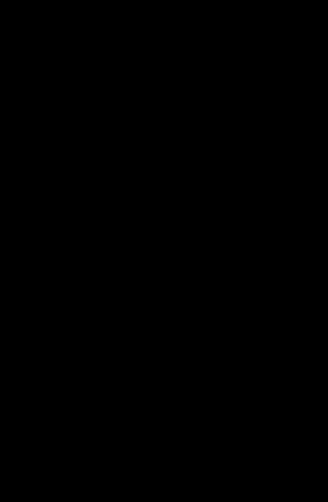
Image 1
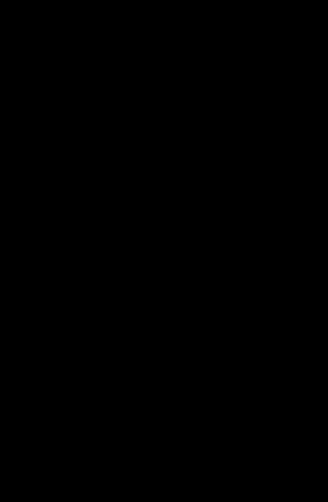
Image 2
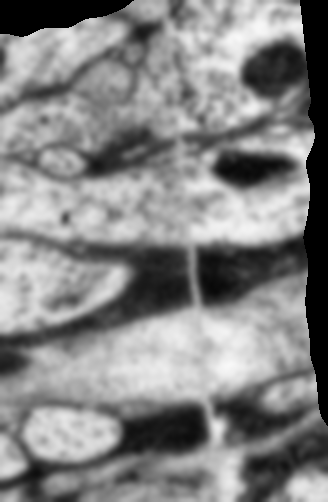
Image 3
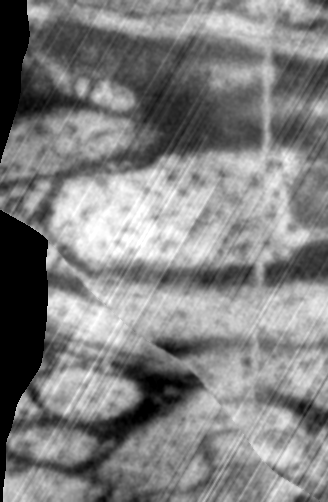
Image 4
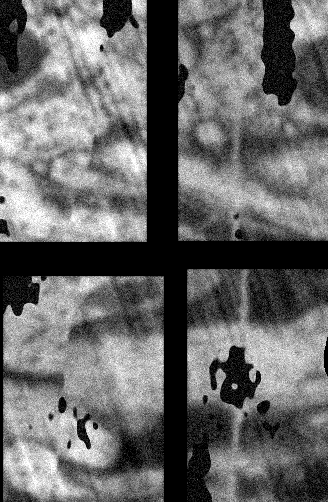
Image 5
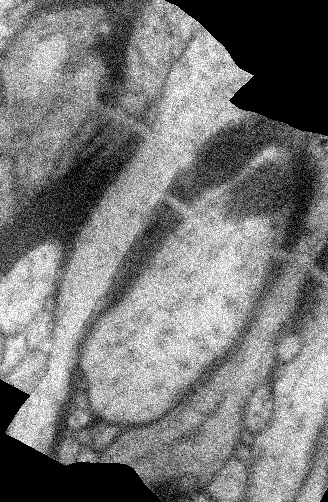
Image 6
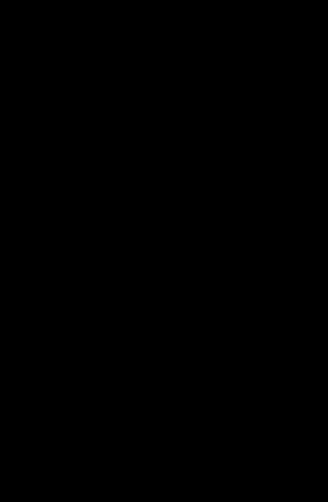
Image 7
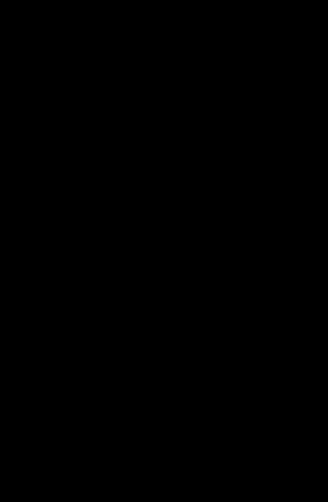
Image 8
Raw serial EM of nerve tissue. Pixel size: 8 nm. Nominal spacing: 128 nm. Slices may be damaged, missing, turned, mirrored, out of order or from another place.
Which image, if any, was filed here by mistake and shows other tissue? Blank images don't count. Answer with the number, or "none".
none

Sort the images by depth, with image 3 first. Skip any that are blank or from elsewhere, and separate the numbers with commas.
3, 5, 6, 4

